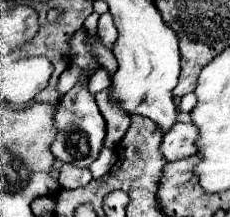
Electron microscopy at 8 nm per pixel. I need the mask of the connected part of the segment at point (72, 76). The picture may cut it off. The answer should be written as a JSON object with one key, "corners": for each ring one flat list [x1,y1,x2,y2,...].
{"corners":[[71,64,61,75,58,82,58,92,63,96,79,81,80,69]]}

